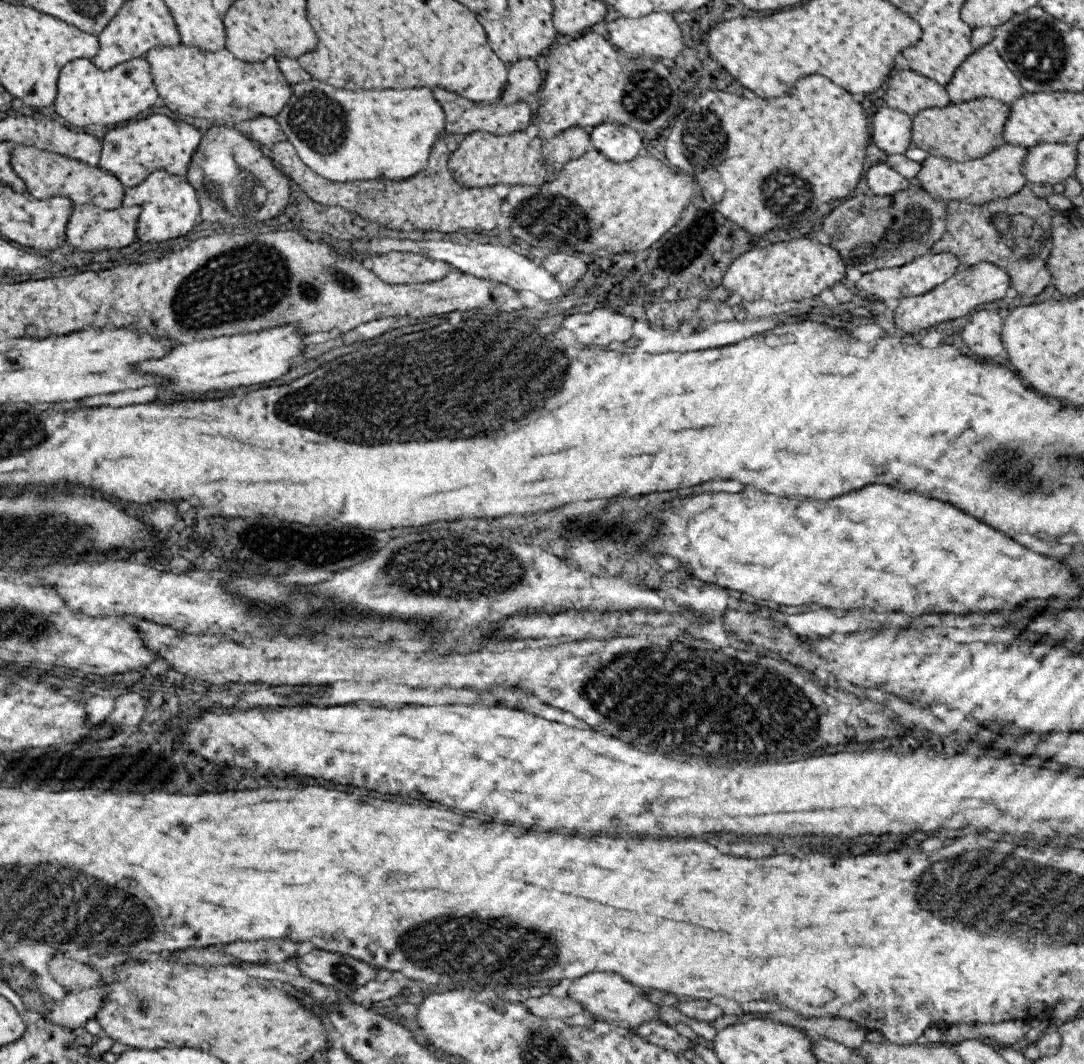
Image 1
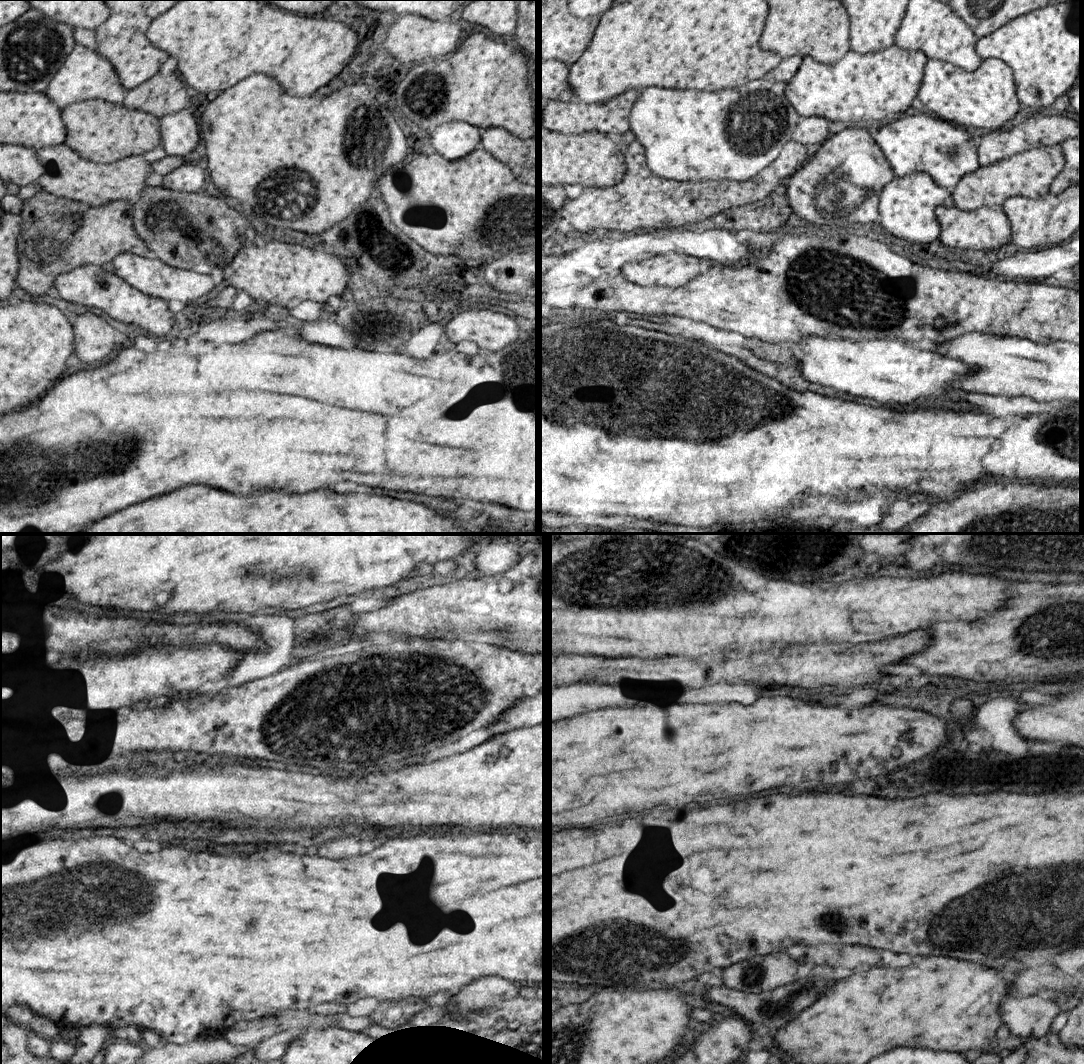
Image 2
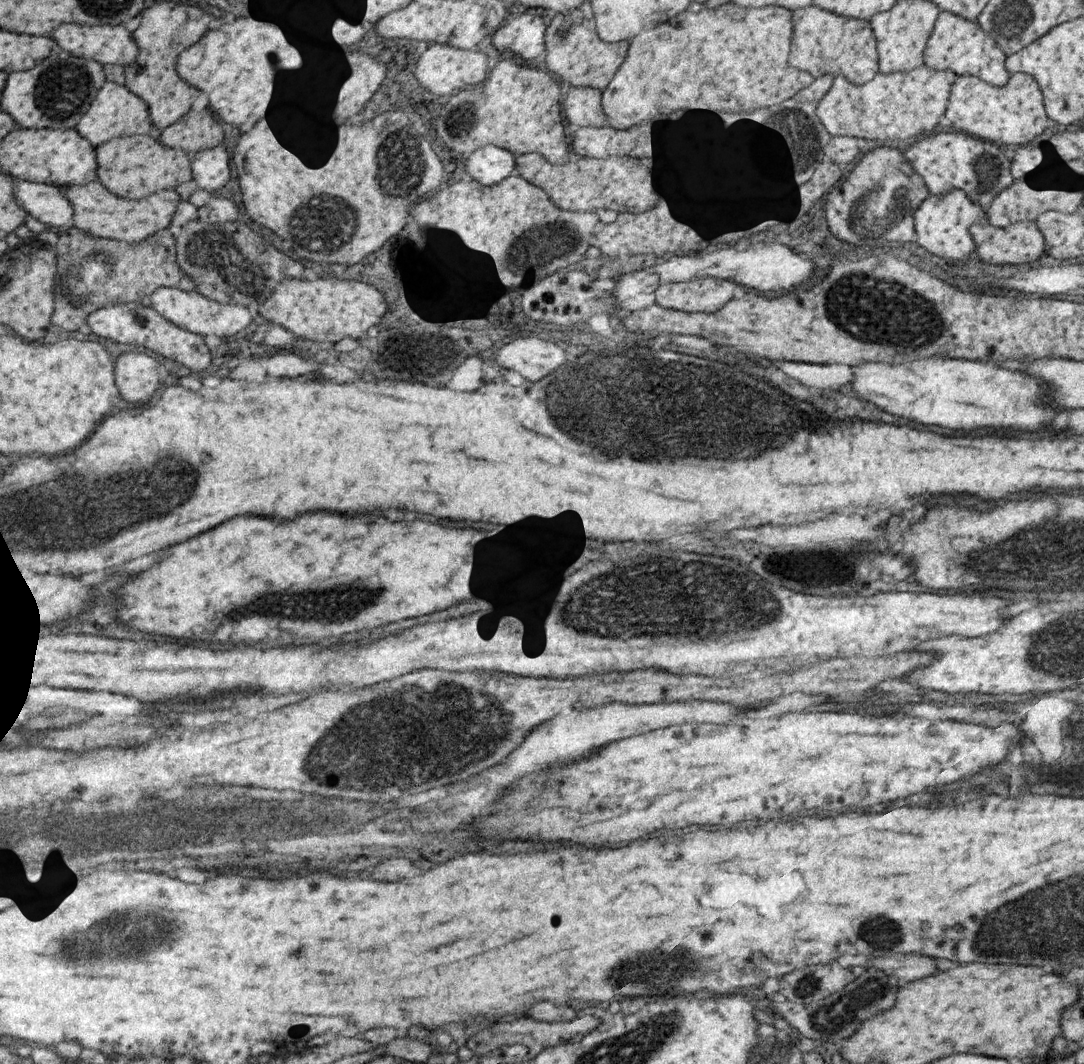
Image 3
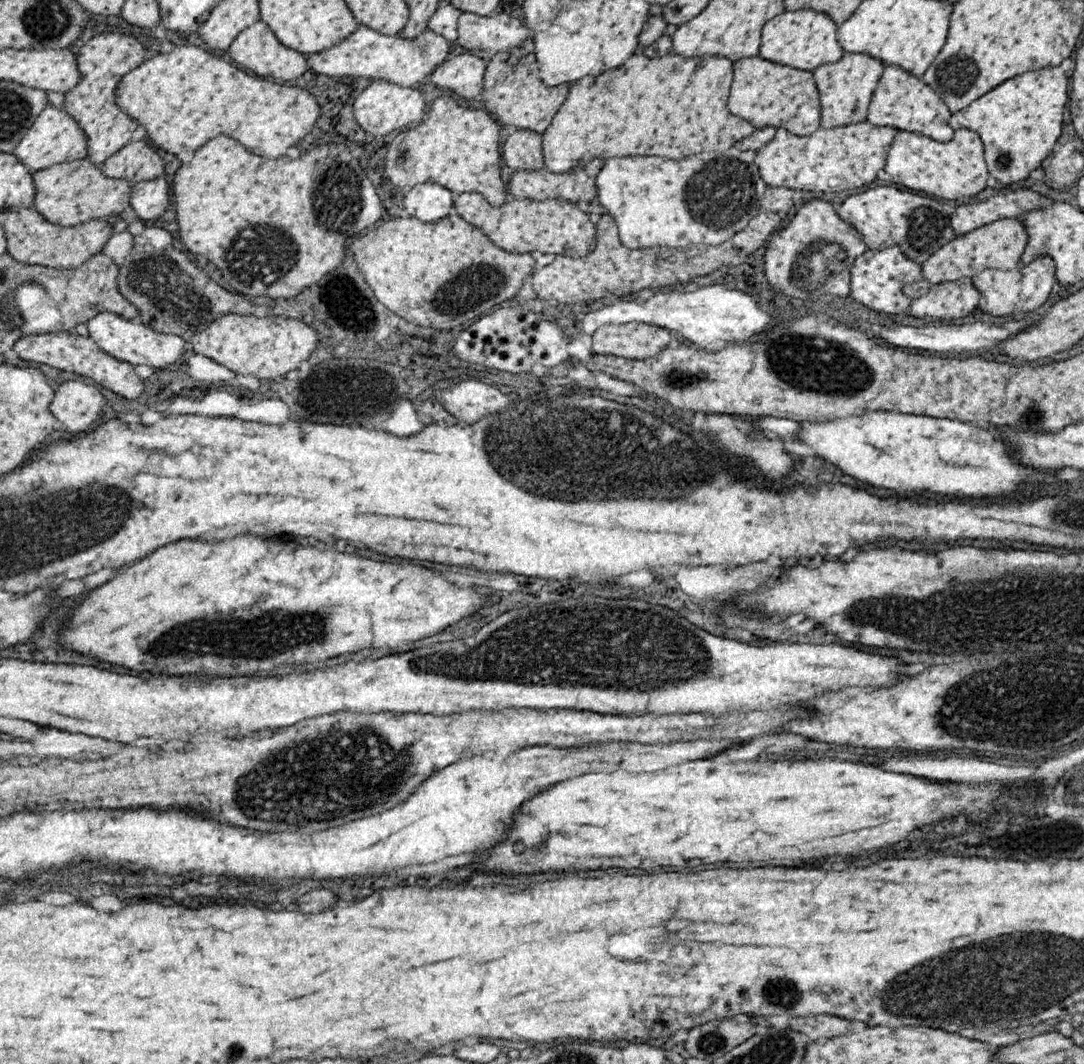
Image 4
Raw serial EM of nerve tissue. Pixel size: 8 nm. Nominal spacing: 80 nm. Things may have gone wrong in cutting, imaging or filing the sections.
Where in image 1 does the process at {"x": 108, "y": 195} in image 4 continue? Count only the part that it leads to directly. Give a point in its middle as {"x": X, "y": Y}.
{"x": 959, "y": 133}

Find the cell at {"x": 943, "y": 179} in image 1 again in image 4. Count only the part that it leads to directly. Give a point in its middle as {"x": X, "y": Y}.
{"x": 31, "y": 239}

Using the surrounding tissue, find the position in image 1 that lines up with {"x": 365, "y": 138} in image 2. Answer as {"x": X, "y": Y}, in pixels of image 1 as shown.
{"x": 710, "y": 137}

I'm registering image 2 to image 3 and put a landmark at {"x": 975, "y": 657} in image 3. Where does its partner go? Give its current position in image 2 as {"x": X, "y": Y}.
{"x": 942, "y": 644}

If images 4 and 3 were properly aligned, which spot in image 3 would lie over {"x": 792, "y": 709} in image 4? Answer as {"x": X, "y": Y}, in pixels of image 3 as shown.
{"x": 866, "y": 659}

